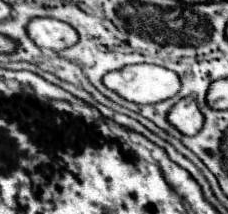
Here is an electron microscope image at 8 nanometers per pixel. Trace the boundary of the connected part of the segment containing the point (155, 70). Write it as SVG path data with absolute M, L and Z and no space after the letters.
M127 65L103 77L103 85L133 103L159 103L181 89L177 73L159 65Z

